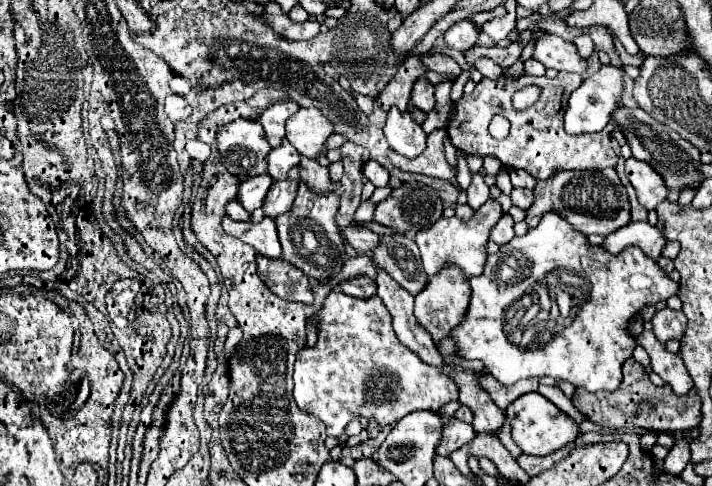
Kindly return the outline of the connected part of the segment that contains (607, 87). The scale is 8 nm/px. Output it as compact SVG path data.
M602 65L598 73L590 75L588 79L582 81L582 85L572 91L568 99L568 107L564 113L564 127L566 133L570 135L580 135L580 133L596 133L602 131L604 125L610 121L610 113L618 107L620 93L622 93L622 69L612 67L612 65Z

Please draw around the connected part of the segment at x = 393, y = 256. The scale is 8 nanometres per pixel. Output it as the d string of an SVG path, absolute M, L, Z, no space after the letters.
M398 231L380 237L380 245L372 249L372 261L392 275L392 279L398 281L410 295L420 293L428 281L422 269L418 245L414 239Z

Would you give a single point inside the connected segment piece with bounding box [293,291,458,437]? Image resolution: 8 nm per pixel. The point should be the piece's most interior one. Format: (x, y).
(358, 367)

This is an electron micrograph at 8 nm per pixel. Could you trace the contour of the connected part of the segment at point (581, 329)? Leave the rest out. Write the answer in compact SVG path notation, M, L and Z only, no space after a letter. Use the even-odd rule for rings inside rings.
M546 213L538 227L530 229L524 237L514 237L510 243L502 245L498 253L490 255L482 275L470 277L470 287L472 297L468 311L462 323L448 335L456 343L456 353L460 357L480 359L502 385L512 385L524 377L550 375L588 391L614 391L620 385L620 367L632 357L636 347L636 339L628 331L630 317L644 305L666 301L678 293L678 283L664 273L658 261L644 257L640 249L628 247L622 255L612 257L602 247L592 247L582 233L574 231L572 225L556 213ZM540 303L552 303L548 315L542 311Z

